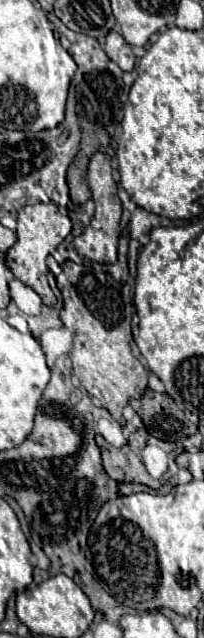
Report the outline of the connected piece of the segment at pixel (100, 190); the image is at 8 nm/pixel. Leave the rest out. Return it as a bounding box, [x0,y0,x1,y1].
[73,153,121,263]

